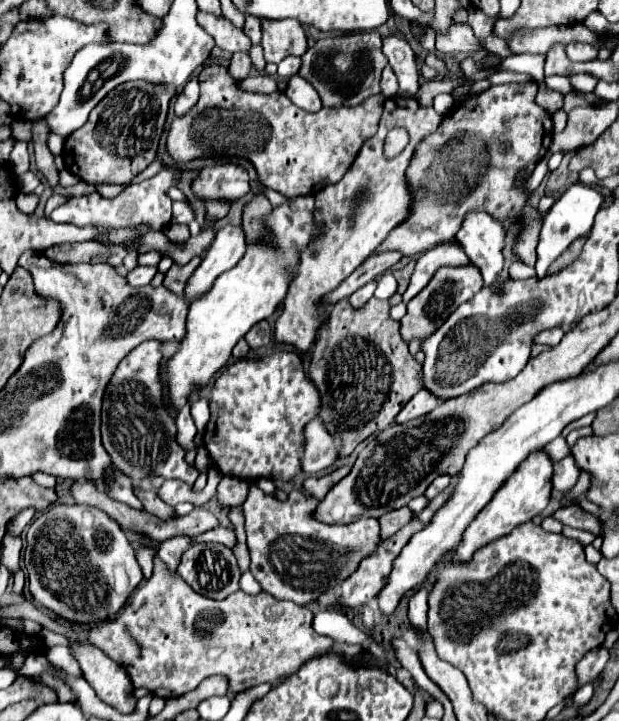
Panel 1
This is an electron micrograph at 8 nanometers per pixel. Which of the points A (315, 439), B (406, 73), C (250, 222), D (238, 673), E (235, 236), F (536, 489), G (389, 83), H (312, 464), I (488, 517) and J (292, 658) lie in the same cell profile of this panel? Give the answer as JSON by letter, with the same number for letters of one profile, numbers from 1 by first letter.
{"A":1,"B":2,"C":3,"D":4,"E":5,"F":6,"G":7,"H":1,"I":6,"J":4}

